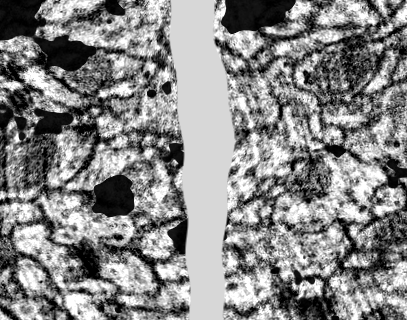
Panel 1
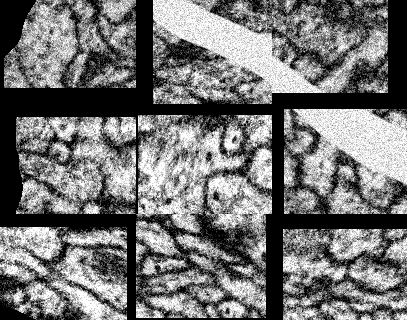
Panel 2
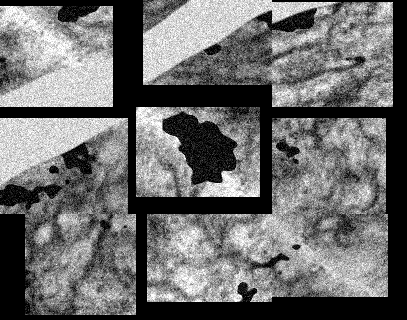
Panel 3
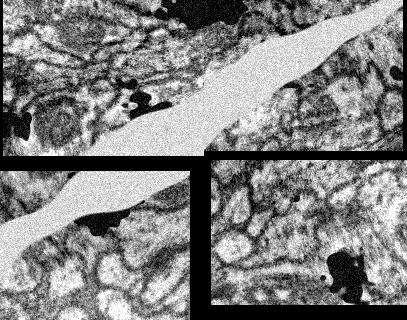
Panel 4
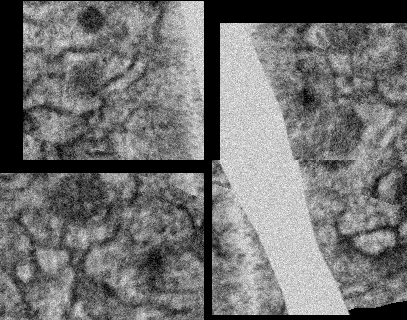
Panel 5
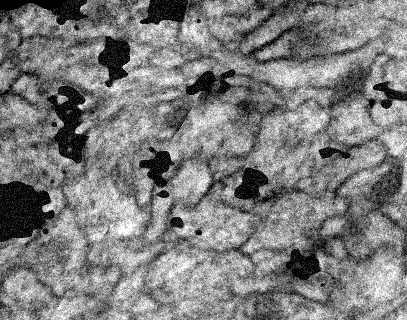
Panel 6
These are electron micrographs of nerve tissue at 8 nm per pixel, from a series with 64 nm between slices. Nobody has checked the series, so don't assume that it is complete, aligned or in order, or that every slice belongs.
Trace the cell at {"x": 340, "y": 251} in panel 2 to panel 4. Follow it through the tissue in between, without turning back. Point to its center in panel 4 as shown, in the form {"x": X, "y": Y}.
{"x": 149, "y": 238}

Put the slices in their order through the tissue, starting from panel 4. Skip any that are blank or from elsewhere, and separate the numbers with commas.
4, 1, 5, 3, 6, 2

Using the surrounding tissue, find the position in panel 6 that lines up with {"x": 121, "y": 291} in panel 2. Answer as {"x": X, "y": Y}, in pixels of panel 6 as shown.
{"x": 304, "y": 20}

